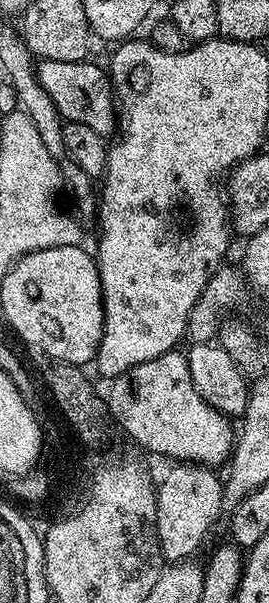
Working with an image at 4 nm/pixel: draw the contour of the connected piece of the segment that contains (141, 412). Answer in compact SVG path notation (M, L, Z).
M174 349L163 353L159 357L155 357L151 361L143 361L143 365L135 365L127 373L118 375L116 379L108 384L109 395L107 394L107 411L110 416L121 422L121 427L138 443L141 447L146 447L149 451L154 451L157 455L166 455L167 458L173 459L169 461L184 461L186 463L199 463L203 467L220 468L220 463L224 464L230 458L231 452L235 446L235 427L233 427L228 418L218 413L214 407L207 405L207 401L203 401L203 397L199 397L199 389L195 389L195 381L191 381L191 369L189 368L189 360L184 354L180 355L180 350Z

